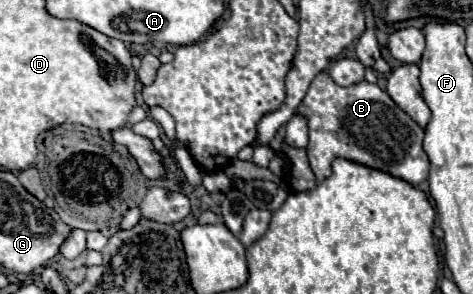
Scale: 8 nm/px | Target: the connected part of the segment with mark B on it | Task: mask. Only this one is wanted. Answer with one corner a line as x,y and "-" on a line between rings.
320,72
310,82
306,96
294,114
308,120
310,142
306,154
318,182
330,176
330,164
334,158
346,158
386,172
412,186
418,186
428,178
430,160
422,150
424,130
376,84
360,82
344,88
338,86
328,72

